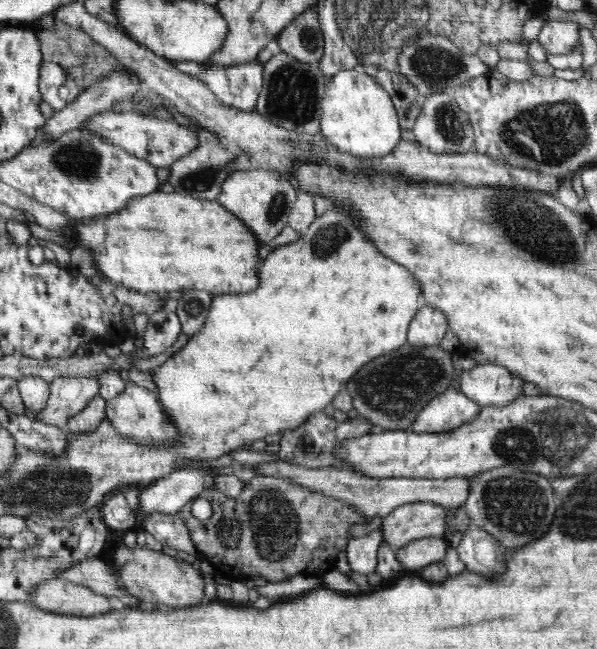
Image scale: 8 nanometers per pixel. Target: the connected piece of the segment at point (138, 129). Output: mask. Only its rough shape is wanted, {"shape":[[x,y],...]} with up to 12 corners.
{"shape":[[106,111],[78,129],[155,167],[199,145],[170,118]]}

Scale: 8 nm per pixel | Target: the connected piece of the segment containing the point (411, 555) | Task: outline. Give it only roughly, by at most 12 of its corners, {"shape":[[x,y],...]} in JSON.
{"shape":[[426,537],[396,547],[406,572],[443,562],[444,538]]}

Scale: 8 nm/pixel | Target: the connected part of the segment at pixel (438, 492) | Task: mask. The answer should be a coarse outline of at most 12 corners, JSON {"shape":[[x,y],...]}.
{"shape":[[278,460],[260,475],[355,508],[368,524],[398,506],[465,504],[472,477],[370,478]]}

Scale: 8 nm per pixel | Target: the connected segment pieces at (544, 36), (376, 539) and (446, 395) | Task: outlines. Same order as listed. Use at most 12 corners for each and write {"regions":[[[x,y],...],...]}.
{"regions":[[[546,22],[537,36],[547,54],[568,54],[580,24]],[[376,532],[347,542],[351,570],[376,572],[377,553],[384,533]],[[448,387],[416,415],[411,431],[440,434],[472,422],[472,399]]]}

